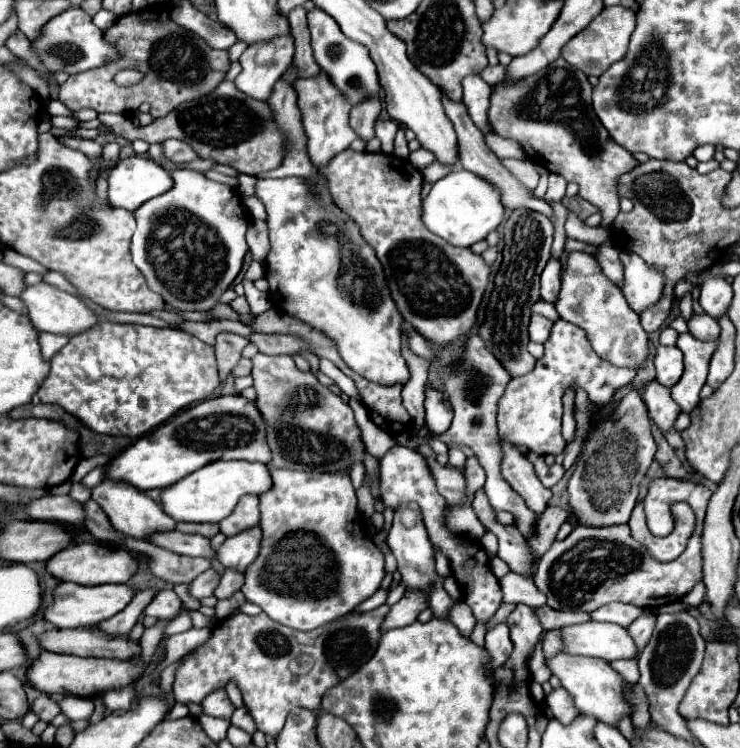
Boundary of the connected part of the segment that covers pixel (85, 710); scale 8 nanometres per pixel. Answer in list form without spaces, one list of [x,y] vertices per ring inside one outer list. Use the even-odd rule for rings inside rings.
[[[67,695],[63,701],[59,701],[61,713],[65,713],[71,721],[75,719],[89,719],[93,715],[93,701],[91,699],[83,699],[83,697],[71,697]]]

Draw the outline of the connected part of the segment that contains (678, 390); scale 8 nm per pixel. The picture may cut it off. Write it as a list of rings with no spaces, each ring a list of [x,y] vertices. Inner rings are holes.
[[[685,333],[679,335],[679,349],[685,357],[685,371],[679,383],[671,387],[671,395],[683,413],[691,413],[699,405],[699,393],[707,379],[707,369],[717,343],[705,343]]]

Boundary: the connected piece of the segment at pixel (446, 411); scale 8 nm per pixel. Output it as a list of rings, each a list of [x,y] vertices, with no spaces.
[[[427,387],[425,389],[425,427],[431,431],[431,433],[445,433],[451,425],[451,419],[453,419],[453,409],[449,407],[449,399],[445,399],[445,393],[433,389],[433,387]]]

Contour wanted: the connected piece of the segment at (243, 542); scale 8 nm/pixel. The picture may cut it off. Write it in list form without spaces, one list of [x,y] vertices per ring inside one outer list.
[[[259,527],[245,529],[245,531],[229,537],[217,549],[217,559],[219,559],[219,563],[223,567],[235,569],[239,573],[245,573],[245,569],[259,555],[259,543],[261,543],[261,529]]]

